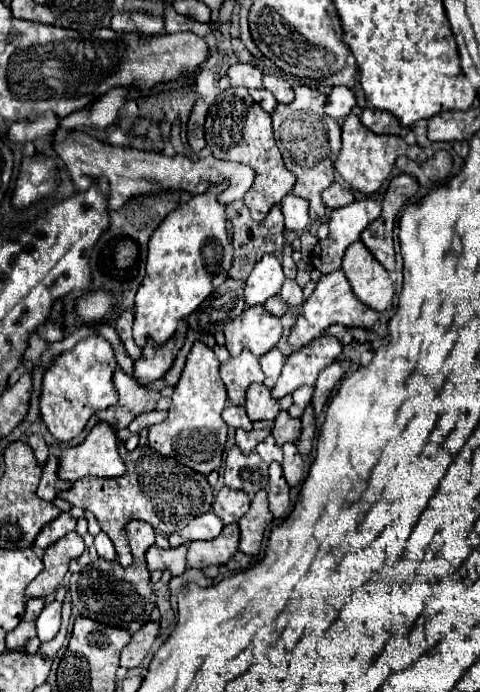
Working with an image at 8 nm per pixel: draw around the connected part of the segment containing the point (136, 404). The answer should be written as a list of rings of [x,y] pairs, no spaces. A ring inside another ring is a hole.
[[[120,368],[114,372],[112,384],[120,396],[118,404],[114,408],[108,410],[100,410],[96,412],[96,416],[104,422],[110,424],[112,430],[122,430],[126,428],[138,414],[142,412],[152,412],[156,408],[158,402],[158,392],[154,392],[152,388],[140,386],[136,384],[136,380],[132,376],[126,376]]]

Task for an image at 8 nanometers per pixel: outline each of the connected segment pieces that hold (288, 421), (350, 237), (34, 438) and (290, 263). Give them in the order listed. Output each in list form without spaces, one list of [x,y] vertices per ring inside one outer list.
[[[280,412],[274,420],[274,428],[272,428],[272,436],[276,438],[276,444],[286,444],[286,442],[296,442],[300,436],[302,428],[300,428],[300,420],[292,418],[288,412]]]
[[[356,200],[344,208],[336,208],[330,214],[330,232],[324,240],[320,240],[320,256],[316,258],[316,268],[322,274],[330,274],[340,268],[342,256],[346,248],[360,240],[362,230],[380,216],[382,208],[376,200]]]
[[[32,434],[32,436],[28,438],[28,444],[30,444],[30,448],[32,448],[32,452],[34,452],[36,460],[38,460],[38,464],[44,466],[44,464],[46,464],[46,458],[48,458],[48,448],[46,448],[42,436]]]
[[[290,244],[284,246],[284,260],[282,260],[282,266],[284,266],[286,278],[294,278],[294,276],[296,276],[296,262],[292,260],[292,246],[290,246]]]

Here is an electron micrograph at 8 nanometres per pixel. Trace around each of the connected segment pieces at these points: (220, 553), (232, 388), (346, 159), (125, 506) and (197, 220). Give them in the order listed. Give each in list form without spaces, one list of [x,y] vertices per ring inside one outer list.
[[[228,524],[214,540],[190,542],[188,558],[186,558],[188,566],[202,570],[210,564],[226,564],[232,558],[232,554],[238,550],[238,540],[240,540],[238,524]]]
[[[244,350],[240,356],[230,356],[226,362],[220,364],[220,378],[226,384],[228,400],[232,404],[244,404],[246,390],[250,384],[262,384],[264,372],[260,368],[260,362],[252,352]]]
[[[350,114],[342,126],[342,148],[336,156],[336,170],[338,174],[356,190],[364,192],[364,194],[374,194],[382,182],[390,176],[394,162],[400,154],[404,154],[406,150],[406,142],[398,136],[376,136],[372,132],[368,132],[368,128],[364,128],[364,124],[360,122],[358,116]]]
[[[138,448],[134,452],[122,452],[126,462],[126,472],[118,478],[82,478],[72,484],[70,490],[60,492],[58,496],[78,506],[82,510],[90,510],[98,522],[102,532],[110,536],[116,548],[116,560],[122,566],[132,564],[131,549],[128,538],[124,534],[124,526],[128,520],[144,520],[160,534],[170,536],[178,532],[196,516],[208,512],[212,508],[212,488],[204,474],[192,472],[172,458],[164,458],[152,448]]]
[[[214,184],[204,194],[178,206],[170,216],[166,216],[156,232],[152,232],[152,240],[148,240],[146,276],[134,302],[134,340],[140,348],[144,346],[144,338],[152,338],[156,346],[170,340],[178,322],[188,318],[204,298],[228,280],[234,250],[226,206],[216,200],[218,194],[220,188]]]

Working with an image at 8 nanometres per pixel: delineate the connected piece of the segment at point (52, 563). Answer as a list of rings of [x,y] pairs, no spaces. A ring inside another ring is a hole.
[[[68,532],[68,536],[60,538],[44,552],[44,570],[28,584],[28,598],[48,598],[54,594],[64,574],[68,572],[70,560],[78,558],[84,552],[84,540],[76,532]]]

